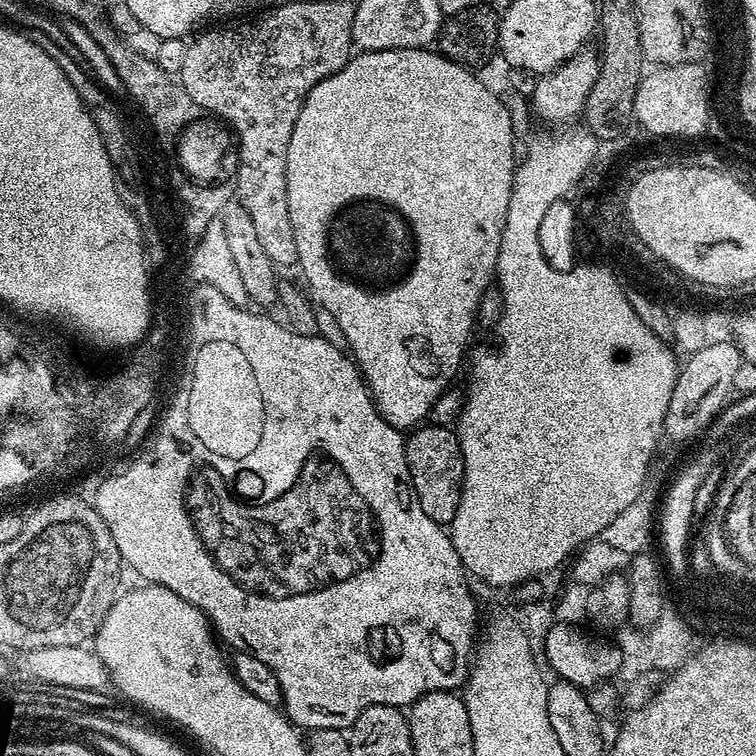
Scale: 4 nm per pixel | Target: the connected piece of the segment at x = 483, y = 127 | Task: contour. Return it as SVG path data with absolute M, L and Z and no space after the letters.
M428 48L360 52L349 58L342 70L322 78L322 82L318 82L318 86L310 90L310 94L302 102L298 122L294 122L294 134L290 134L286 150L286 202L290 212L290 226L294 232L296 264L304 271L311 299L334 316L338 328L345 336L352 336L356 340L360 340L356 332L360 328L372 326L372 322L378 328L402 326L406 322L406 328L412 328L412 332L428 340L426 362L418 366L418 372L428 376L414 378L416 390L412 390L412 393L387 393L376 388L374 392L382 419L401 430L415 429L427 417L436 399L455 381L452 379L456 376L456 367L465 363L472 324L477 323L476 310L480 307L480 299L484 293L482 286L492 284L491 274L497 261L497 244L501 227L505 225L504 210L510 208L510 193L514 186L511 165L518 158L517 129L513 125L509 105L503 104L476 76L479 75L473 69Z

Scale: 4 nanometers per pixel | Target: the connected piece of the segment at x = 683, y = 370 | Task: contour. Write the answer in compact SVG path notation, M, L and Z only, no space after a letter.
M722 338L708 344L704 349L691 353L685 364L676 373L674 394L670 394L670 406L666 410L665 437L669 441L678 436L685 436L690 442L690 434L701 435L712 420L726 405L734 392L734 374L739 370L742 357L735 343Z

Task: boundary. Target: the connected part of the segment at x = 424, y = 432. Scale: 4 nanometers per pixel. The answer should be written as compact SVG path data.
M431 422L409 431L404 442L404 461L426 518L441 526L451 525L454 514L458 514L464 485L464 459L455 431Z

